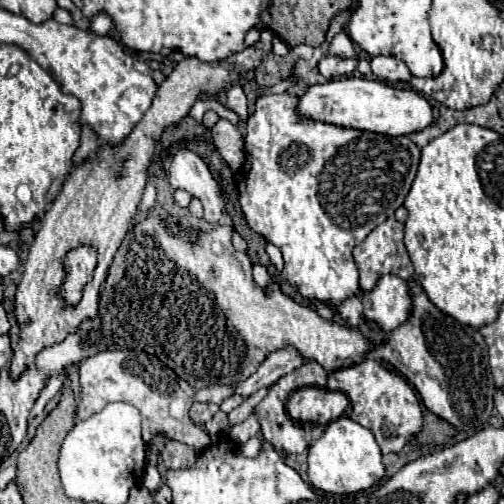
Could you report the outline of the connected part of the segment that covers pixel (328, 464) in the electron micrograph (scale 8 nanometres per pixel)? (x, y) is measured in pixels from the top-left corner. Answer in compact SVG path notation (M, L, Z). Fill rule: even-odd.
M347 415L331 421L321 439L317 439L309 447L309 483L315 489L325 493L359 493L375 483L385 475L385 465L381 461L381 449L373 439L373 433L361 427L357 421L349 419Z

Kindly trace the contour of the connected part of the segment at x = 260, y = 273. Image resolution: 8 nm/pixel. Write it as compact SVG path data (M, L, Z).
M253 265L253 279L255 279L255 283L259 287L265 287L269 283L269 279L271 279L267 267L265 265Z

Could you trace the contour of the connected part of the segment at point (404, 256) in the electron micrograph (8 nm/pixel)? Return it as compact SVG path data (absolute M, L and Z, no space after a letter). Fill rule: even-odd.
M395 217L385 219L381 225L377 225L363 243L359 243L353 249L353 257L355 263L359 267L359 283L361 283L361 291L373 291L375 283L379 281L379 277L383 275L399 275L401 279L413 279L415 269L409 261L409 253L403 245L403 223L399 223Z

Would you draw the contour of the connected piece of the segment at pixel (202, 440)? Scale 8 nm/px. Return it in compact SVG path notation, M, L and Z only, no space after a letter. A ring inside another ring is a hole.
M103 351L79 363L79 377L81 377L81 401L77 405L79 419L89 419L91 415L99 413L107 403L123 401L141 411L145 441L151 441L155 435L165 435L167 439L187 443L197 451L205 449L211 443L209 433L205 433L189 417L195 389L187 381L179 379L175 371L163 365L155 355L147 355L143 351Z

